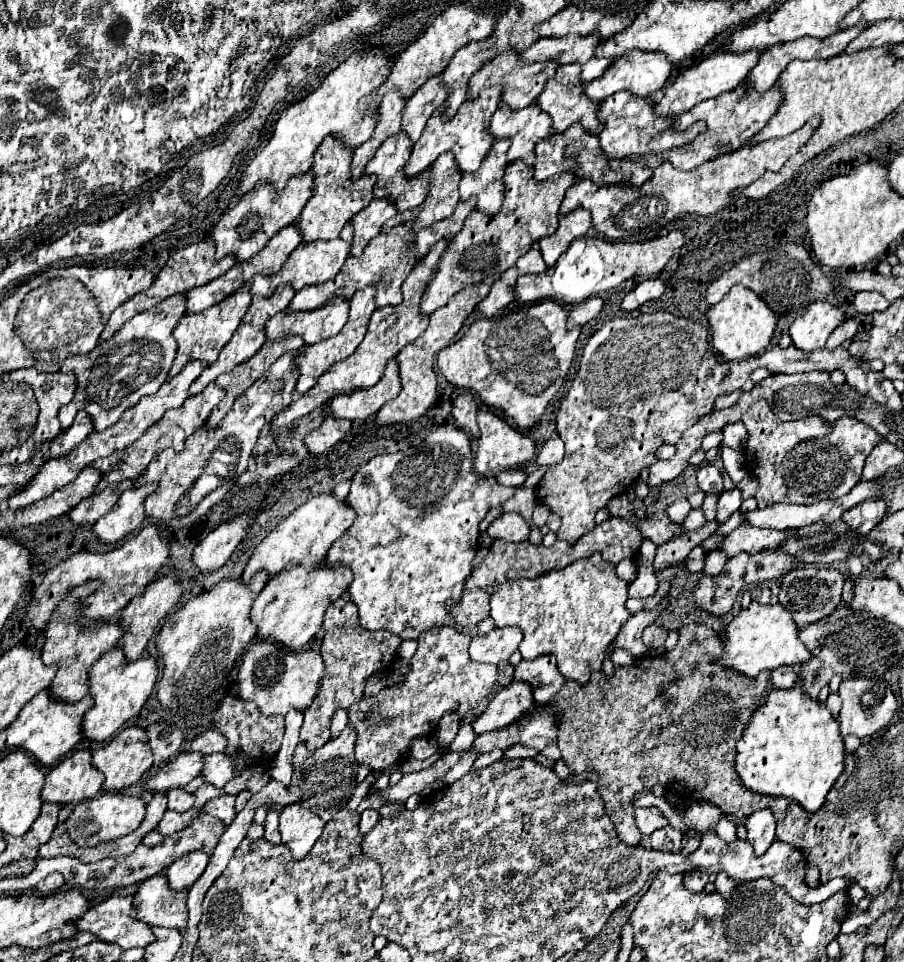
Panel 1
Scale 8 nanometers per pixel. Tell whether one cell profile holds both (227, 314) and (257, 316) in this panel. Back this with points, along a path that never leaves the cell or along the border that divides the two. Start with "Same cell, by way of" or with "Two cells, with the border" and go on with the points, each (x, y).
Two cells, with the border (206, 365), (212, 365), (218, 359), (222, 347), (225, 347), (226, 343), (230, 342), (234, 331), (238, 329), (244, 315), (248, 312), (253, 296)

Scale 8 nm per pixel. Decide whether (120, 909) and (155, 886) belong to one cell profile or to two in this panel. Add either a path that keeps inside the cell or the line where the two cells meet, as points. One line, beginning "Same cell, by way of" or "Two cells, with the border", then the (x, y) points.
Two cells, with the border (133, 896), (134, 910), (133, 912), (131, 912), (132, 919), (143, 921), (144, 923), (147, 923), (149, 926), (151, 926)

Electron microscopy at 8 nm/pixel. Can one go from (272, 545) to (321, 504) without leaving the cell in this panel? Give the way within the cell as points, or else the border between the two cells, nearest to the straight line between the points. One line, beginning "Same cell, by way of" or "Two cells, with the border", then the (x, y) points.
Same cell, by way of (312, 504)

